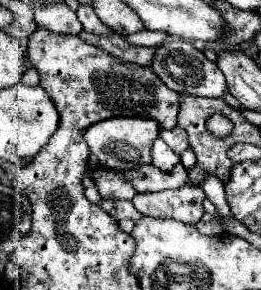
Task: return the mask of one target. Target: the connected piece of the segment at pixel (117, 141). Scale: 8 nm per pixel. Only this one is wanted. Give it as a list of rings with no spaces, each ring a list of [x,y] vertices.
[[[111,117],[99,121],[85,131],[85,141],[97,161],[105,167],[115,169],[135,169],[139,165],[151,163],[151,143],[159,135],[159,123],[149,117]]]

